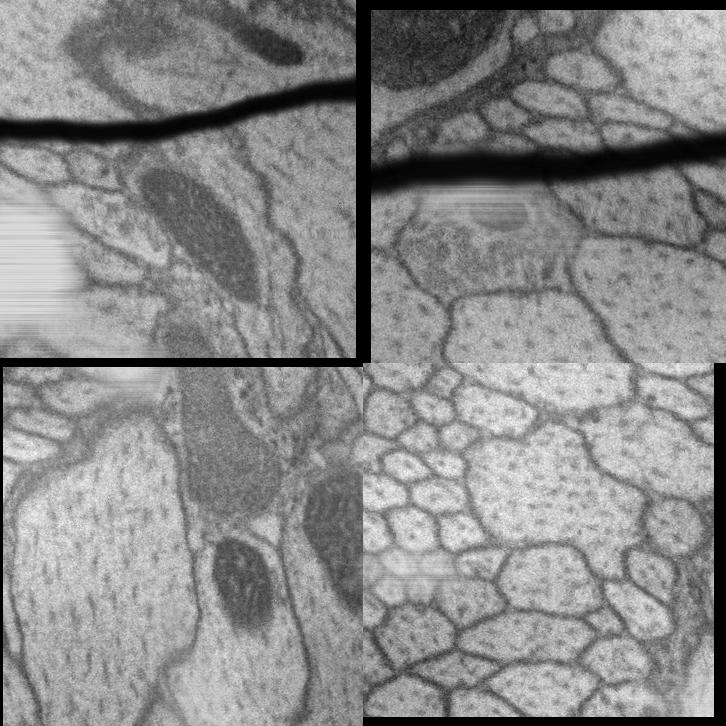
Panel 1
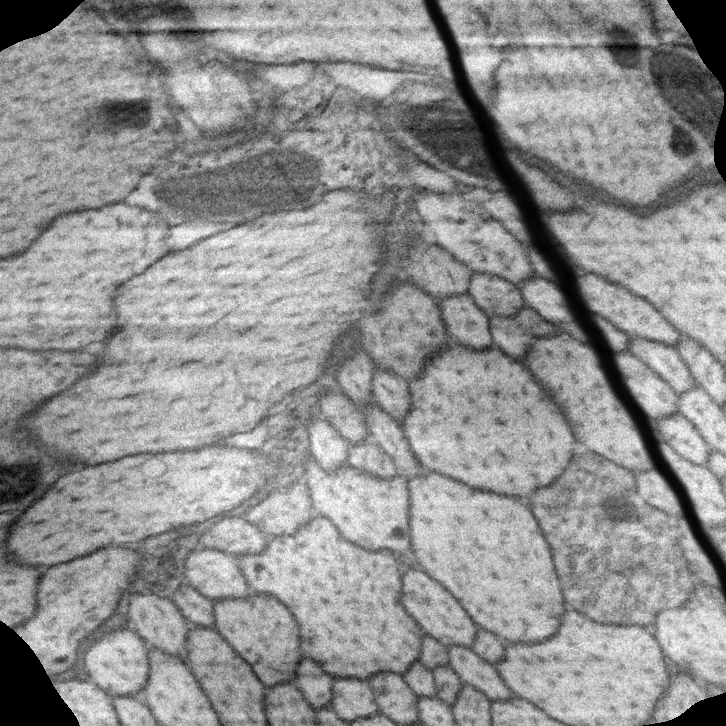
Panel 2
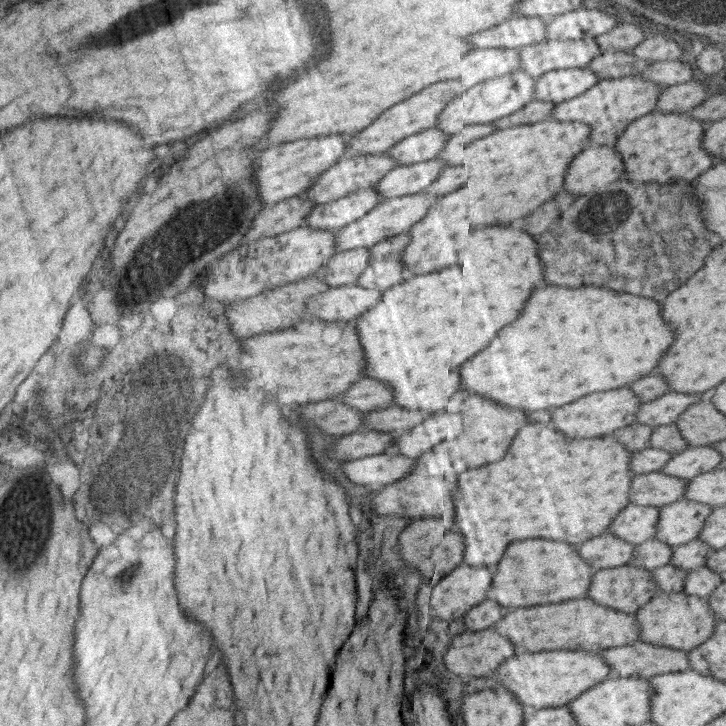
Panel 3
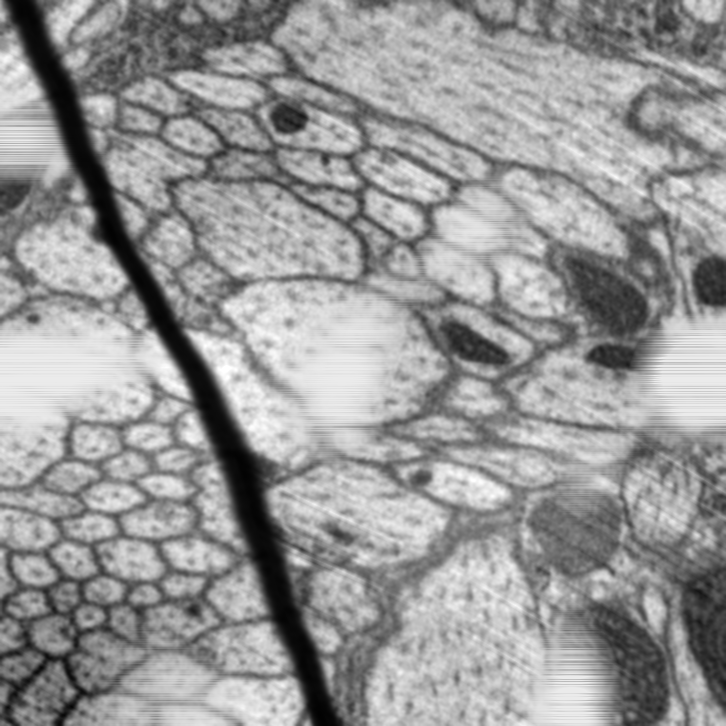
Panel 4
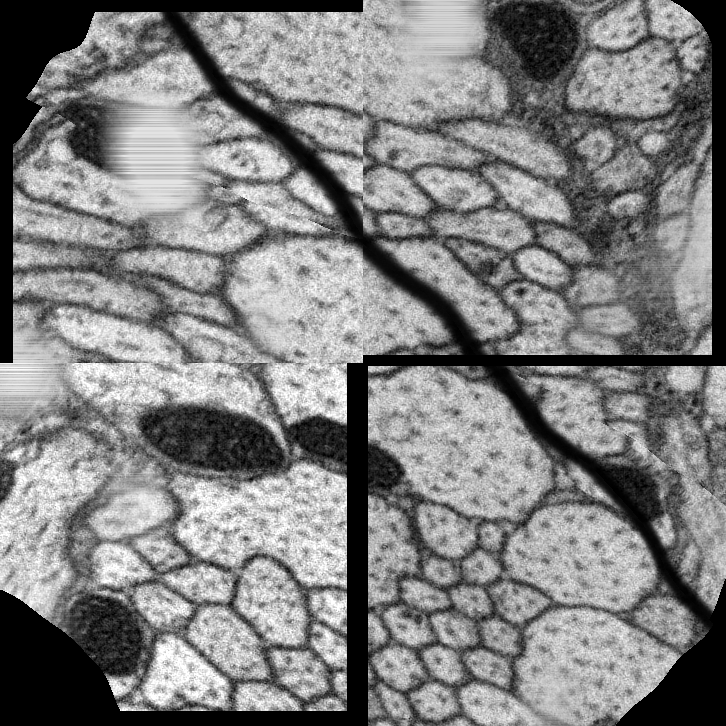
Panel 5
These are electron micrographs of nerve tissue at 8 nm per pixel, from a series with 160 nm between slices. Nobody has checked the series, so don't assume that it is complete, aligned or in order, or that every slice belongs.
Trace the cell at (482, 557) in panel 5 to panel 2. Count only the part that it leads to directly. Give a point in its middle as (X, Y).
(471, 670)

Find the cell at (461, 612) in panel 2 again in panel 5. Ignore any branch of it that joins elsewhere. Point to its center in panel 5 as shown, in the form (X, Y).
(448, 534)

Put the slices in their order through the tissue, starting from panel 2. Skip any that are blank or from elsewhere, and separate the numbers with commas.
2, 3, 1, 4, 5

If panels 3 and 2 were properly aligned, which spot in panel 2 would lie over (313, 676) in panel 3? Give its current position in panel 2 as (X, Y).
(85, 457)

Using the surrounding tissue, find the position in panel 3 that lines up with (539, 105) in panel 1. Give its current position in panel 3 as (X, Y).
(563, 38)

